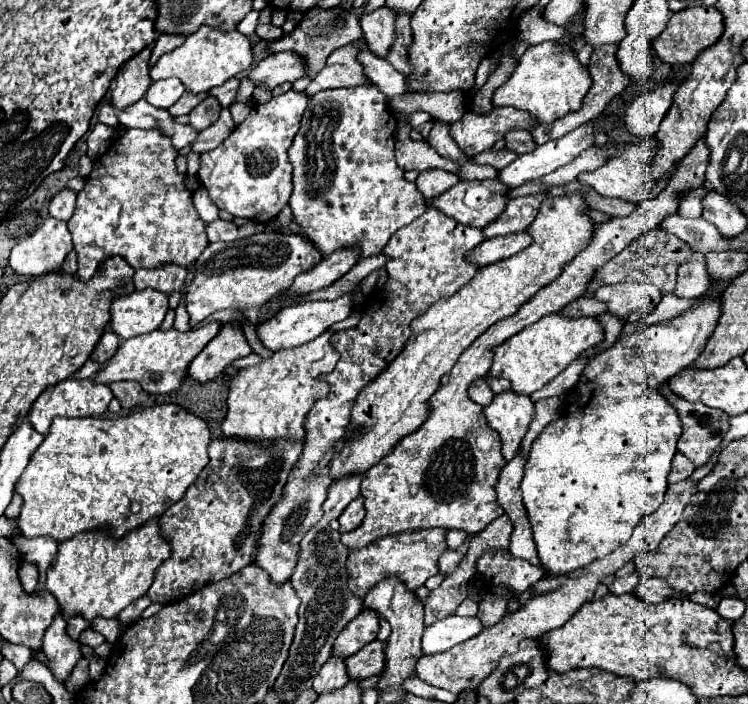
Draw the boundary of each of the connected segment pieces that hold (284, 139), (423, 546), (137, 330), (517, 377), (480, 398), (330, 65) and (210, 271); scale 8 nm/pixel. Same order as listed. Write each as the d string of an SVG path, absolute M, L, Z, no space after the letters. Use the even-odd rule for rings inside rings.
M295 90L275 96L267 104L253 104L251 114L233 130L233 134L229 134L221 146L201 154L197 178L207 188L219 210L227 210L233 216L247 220L257 220L261 224L267 224L283 210L293 188L287 150L299 130L307 104L309 98Z
M427 528L427 530L415 530L415 532L401 532L383 536L375 542L371 542L365 548L349 550L345 568L347 568L347 582L349 590L357 598L365 598L367 592L379 584L383 578L395 576L399 578L409 592L415 592L419 586L425 584L427 578L437 574L437 560L441 552L447 548L445 544L445 532L443 528Z
M133 292L111 306L111 330L121 338L133 338L159 328L167 314L167 296L161 292Z
M559 312L547 314L545 318L539 318L535 324L523 328L499 344L493 350L493 364L487 374L491 378L507 378L513 386L513 392L529 396L563 372L583 350L597 346L601 340L603 326L597 318L567 318Z
M481 378L481 380L477 380L477 382L473 382L471 386L469 386L469 398L471 400L475 400L479 406L487 406L491 400L493 400L493 390L489 388L489 384L487 384L487 380L485 378Z
M349 44L349 48L339 48L329 56L325 68L311 80L311 84L303 92L307 96L313 96L321 90L347 88L363 82L369 80L365 80L361 64L357 64L357 44Z
M261 232L235 242L215 242L193 262L193 280L185 294L185 308L191 316L191 326L201 324L217 310L241 310L265 304L269 298L291 288L299 272L309 270L321 260L321 252L297 234Z

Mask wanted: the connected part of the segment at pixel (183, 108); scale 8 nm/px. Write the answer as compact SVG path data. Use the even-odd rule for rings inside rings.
M185 92L171 108L169 108L169 114L171 116L183 116L183 114L189 114L199 102L203 102L209 94L191 94L191 92Z

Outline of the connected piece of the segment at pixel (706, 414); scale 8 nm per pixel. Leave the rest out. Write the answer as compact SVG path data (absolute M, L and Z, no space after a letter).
M667 386L663 392L683 422L683 434L679 438L677 450L693 460L695 466L703 466L719 448L725 432L729 430L729 416L701 402L687 402L675 396Z

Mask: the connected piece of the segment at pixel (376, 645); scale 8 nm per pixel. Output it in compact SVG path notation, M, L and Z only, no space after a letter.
M373 640L371 644L365 644L359 652L349 656L345 660L349 680L361 680L361 678L377 676L381 672L381 666L385 666L383 648L385 648L385 642Z

